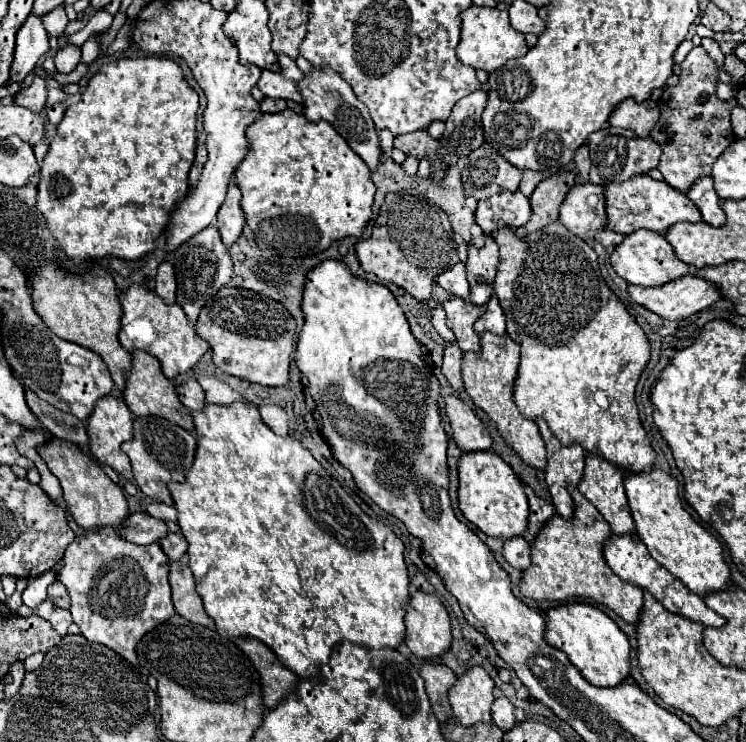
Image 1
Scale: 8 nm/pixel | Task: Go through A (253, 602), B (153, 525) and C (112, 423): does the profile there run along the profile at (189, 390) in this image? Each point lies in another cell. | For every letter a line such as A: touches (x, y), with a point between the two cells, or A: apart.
A: touches (200, 410)
B: apart
C: apart

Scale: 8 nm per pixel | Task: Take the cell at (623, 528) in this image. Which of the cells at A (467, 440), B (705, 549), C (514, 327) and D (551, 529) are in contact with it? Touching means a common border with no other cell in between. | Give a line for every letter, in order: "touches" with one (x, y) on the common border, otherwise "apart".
A: apart
B: touches (628, 503)
C: touches (607, 461)
D: touches (596, 508)

